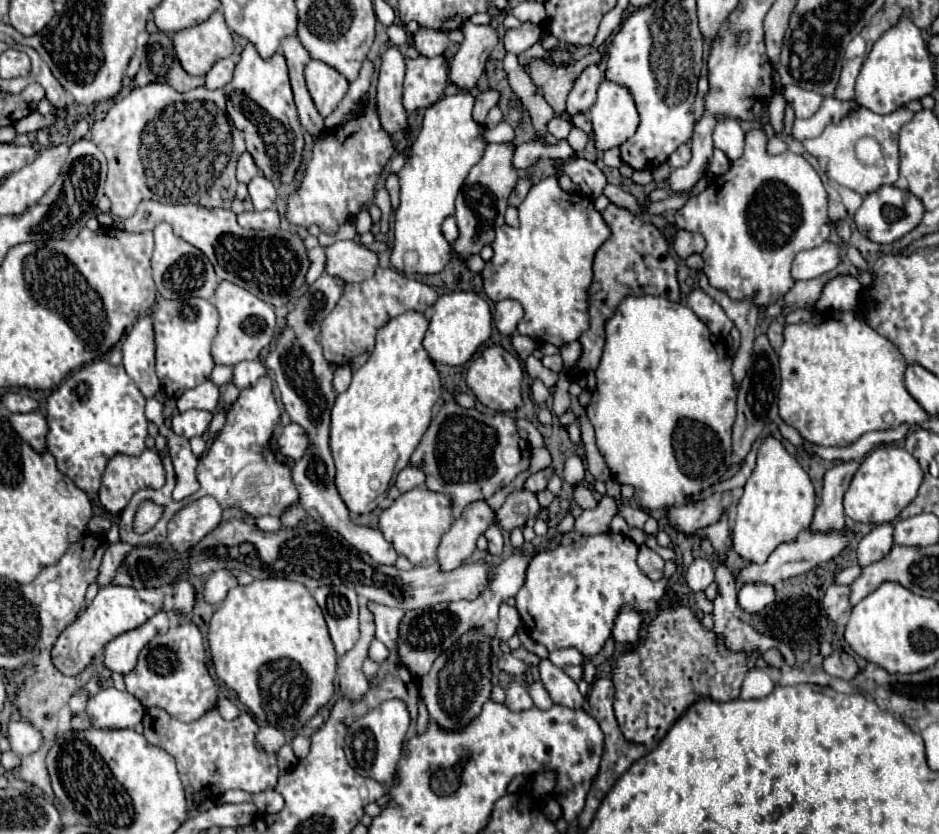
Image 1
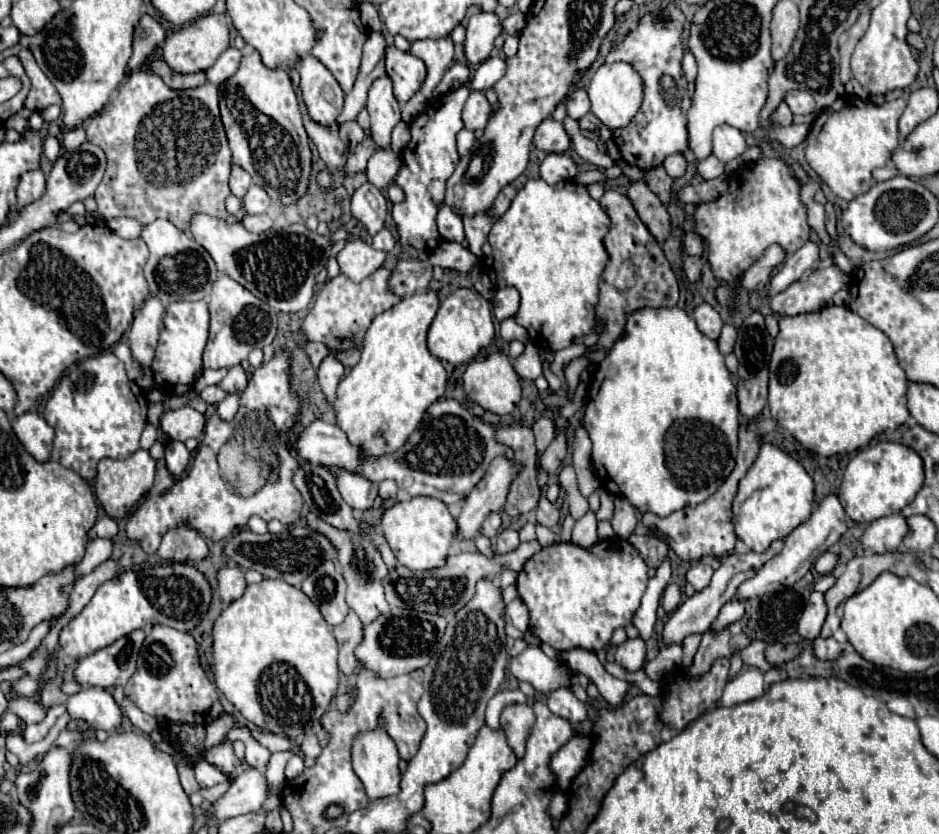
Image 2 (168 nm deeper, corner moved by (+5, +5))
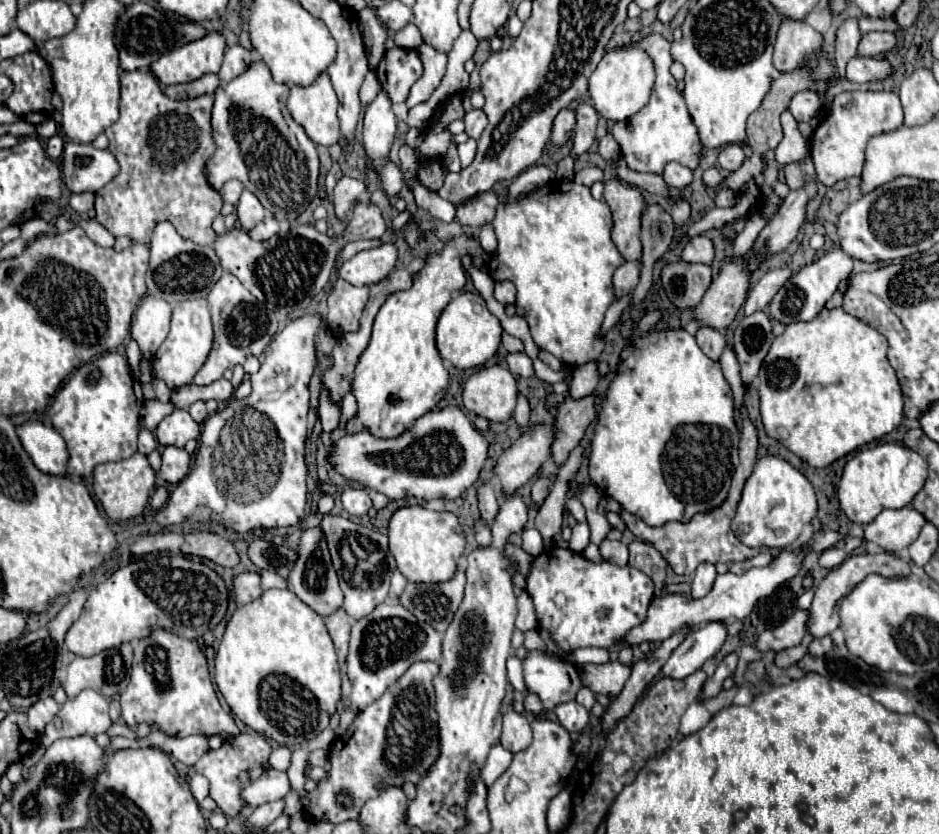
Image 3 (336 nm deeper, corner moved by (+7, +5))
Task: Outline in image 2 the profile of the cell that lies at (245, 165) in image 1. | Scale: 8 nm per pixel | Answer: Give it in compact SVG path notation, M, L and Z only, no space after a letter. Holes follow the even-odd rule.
M232 167L232 175L230 175L230 191L232 191L232 195L242 199L246 195L246 189L250 187L250 183L252 183L252 179L242 167Z

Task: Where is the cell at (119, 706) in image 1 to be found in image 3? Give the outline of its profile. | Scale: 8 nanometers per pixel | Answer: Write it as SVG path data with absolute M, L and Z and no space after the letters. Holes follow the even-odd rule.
M84 689L60 707L54 721L40 733L40 743L42 747L48 747L52 741L62 737L106 733L110 725L108 699L94 689Z

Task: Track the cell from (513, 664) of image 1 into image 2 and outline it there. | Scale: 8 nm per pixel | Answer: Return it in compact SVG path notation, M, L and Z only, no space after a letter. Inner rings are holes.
M526 647L518 657L510 661L510 673L518 681L530 683L540 693L550 693L550 689L570 687L570 675L566 663L560 659L550 659L540 647Z

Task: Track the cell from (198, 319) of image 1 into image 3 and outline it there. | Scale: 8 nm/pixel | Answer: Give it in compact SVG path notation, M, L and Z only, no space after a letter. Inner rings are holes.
M206 299L182 301L172 311L172 327L166 341L152 357L154 377L162 379L170 389L178 389L182 385L192 383L194 375L204 365L210 347L212 347L212 325L210 325L210 311Z

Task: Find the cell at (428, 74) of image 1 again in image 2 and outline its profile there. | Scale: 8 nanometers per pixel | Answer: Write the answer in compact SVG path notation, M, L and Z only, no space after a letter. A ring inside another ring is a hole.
M390 45L386 47L386 75L392 79L398 103L404 105L420 89L426 77L426 65L412 53Z

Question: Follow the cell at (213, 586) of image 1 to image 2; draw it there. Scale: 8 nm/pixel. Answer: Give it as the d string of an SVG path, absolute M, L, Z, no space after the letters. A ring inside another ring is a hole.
M224 567L218 571L218 593L226 605L242 597L244 591L246 591L246 577L242 569Z

